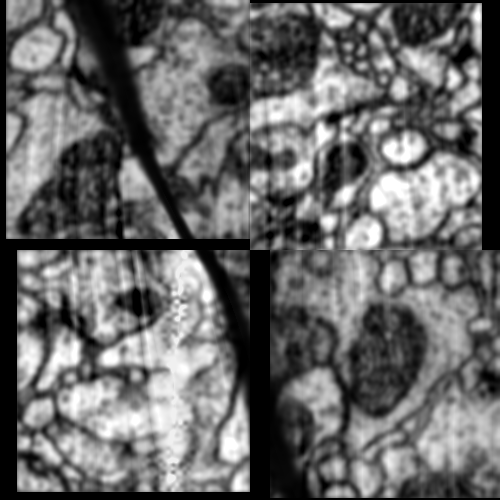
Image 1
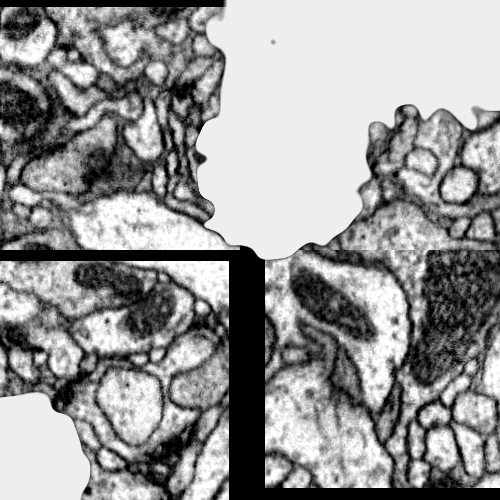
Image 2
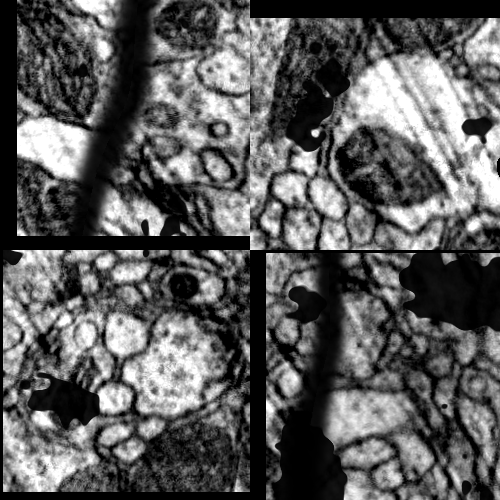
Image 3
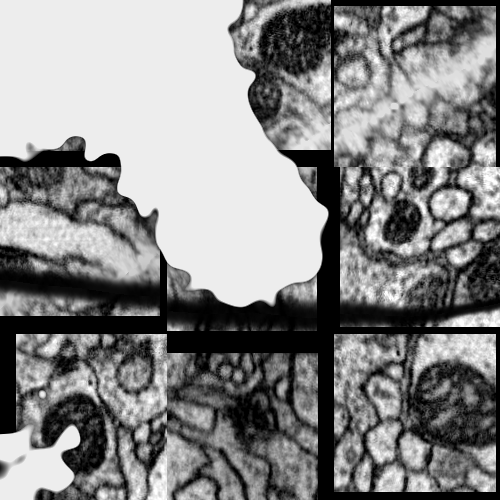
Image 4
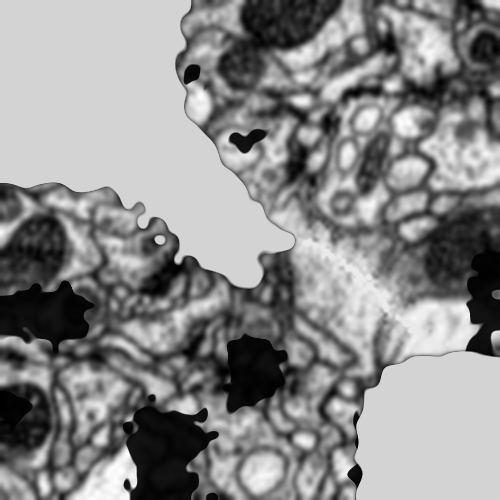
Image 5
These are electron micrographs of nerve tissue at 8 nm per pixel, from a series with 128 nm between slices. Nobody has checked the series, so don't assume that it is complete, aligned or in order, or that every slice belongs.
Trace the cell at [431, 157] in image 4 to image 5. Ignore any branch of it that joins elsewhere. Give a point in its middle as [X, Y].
[412, 122]

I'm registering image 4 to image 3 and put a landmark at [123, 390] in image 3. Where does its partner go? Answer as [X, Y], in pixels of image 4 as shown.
[458, 195]

